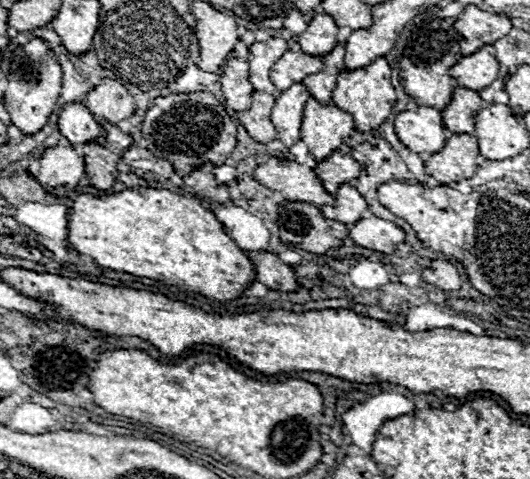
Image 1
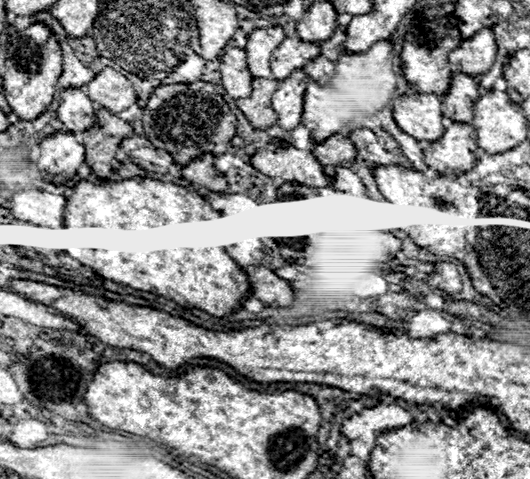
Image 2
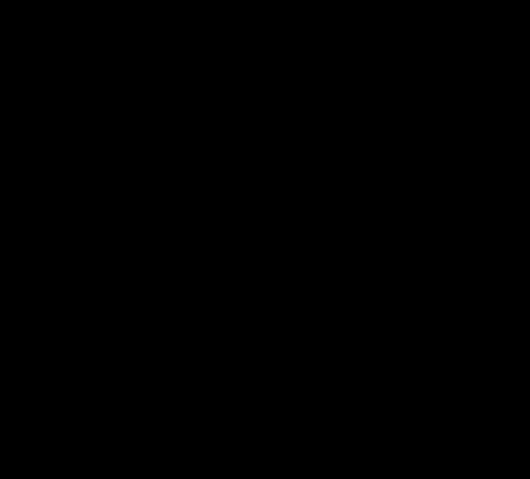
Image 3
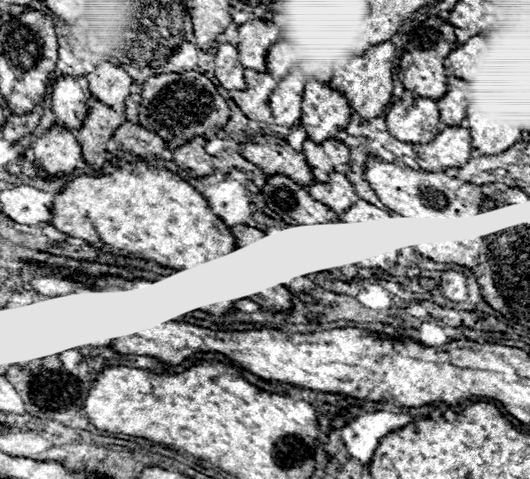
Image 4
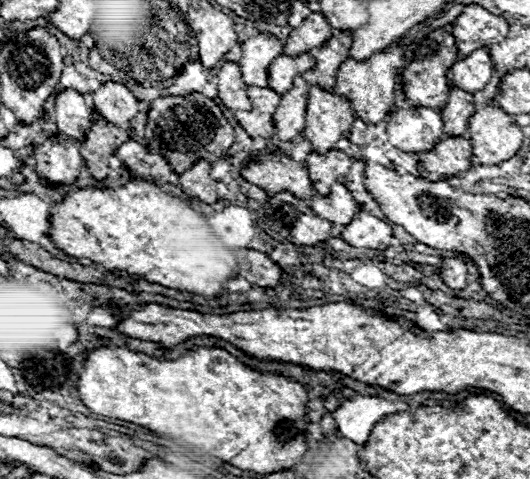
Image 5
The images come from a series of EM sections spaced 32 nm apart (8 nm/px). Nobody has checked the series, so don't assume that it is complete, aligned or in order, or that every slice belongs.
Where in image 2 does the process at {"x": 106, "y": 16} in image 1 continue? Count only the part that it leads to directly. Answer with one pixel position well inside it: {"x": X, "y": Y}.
{"x": 146, "y": 24}

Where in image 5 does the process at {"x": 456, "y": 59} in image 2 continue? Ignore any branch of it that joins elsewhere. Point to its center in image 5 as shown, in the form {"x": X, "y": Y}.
{"x": 473, "y": 74}

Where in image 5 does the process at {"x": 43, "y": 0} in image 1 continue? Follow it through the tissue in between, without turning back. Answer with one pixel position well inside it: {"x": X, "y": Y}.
{"x": 38, "y": 2}

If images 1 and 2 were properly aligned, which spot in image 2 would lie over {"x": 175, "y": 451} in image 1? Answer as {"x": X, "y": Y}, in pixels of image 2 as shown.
{"x": 175, "y": 465}

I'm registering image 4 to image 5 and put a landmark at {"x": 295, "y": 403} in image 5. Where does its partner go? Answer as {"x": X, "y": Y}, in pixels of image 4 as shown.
{"x": 299, "y": 421}

